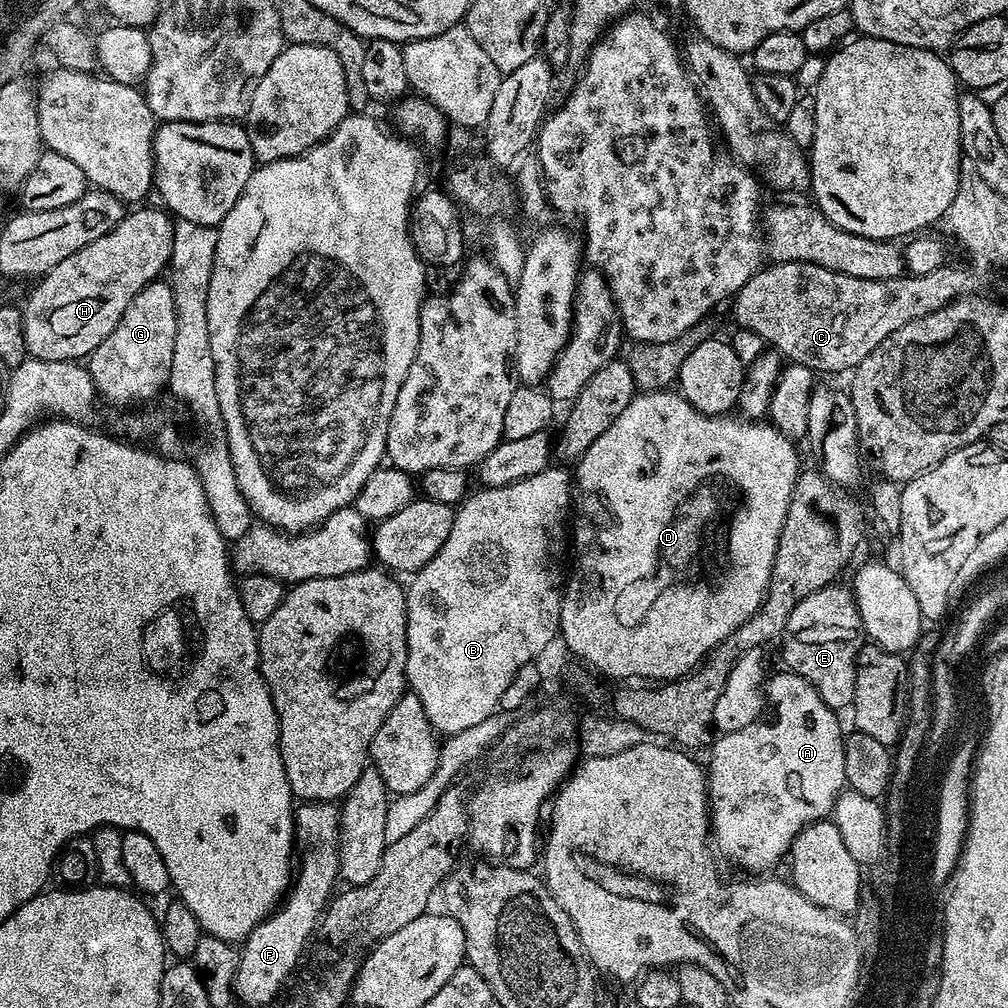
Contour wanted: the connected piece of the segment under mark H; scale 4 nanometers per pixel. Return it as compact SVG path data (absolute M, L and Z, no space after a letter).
M160 206L129 211L109 233L83 246L40 276L35 281L36 289L29 294L28 301L22 304L27 355L33 360L77 362L91 356L95 348L106 342L106 334L118 326L118 318L126 314L126 306L134 302L134 294L138 294L138 290L152 283L167 269L174 246L173 223L173 217Z

